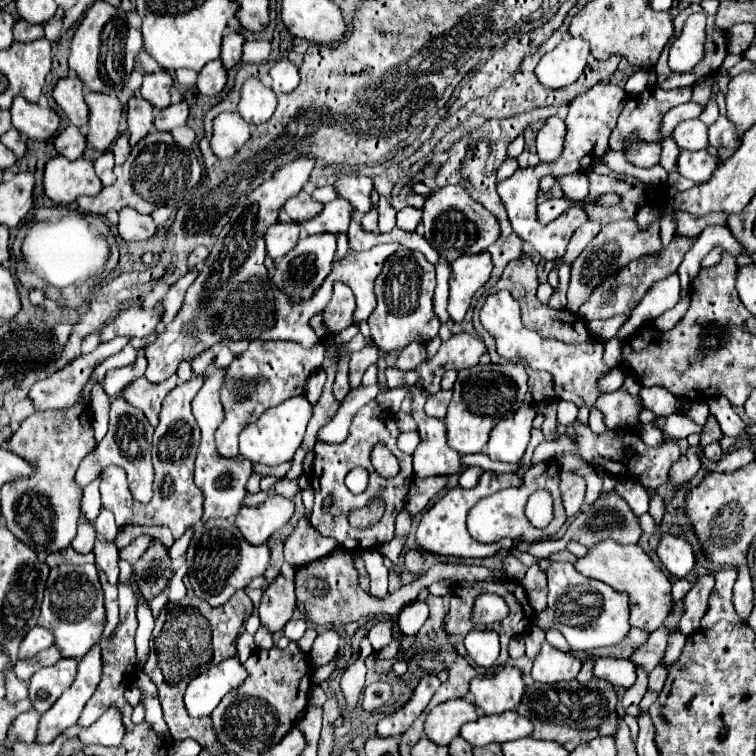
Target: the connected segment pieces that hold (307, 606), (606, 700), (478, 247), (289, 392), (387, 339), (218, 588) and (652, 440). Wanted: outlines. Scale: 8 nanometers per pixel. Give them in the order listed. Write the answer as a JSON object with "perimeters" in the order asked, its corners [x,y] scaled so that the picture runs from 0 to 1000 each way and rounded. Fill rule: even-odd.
{"perimeters":[[[[442,728],[434,738],[426,738],[426,741],[392,751],[389,772],[392,772],[394,807],[402,810],[402,815],[410,823],[426,825],[426,828],[437,828],[437,825],[452,828],[452,825],[463,825],[463,823],[487,817],[489,812],[521,815],[534,802],[540,802],[540,796],[548,796],[553,791],[553,786],[561,780],[561,778],[556,778],[553,767],[548,767],[545,772],[532,775],[524,783],[519,783],[519,788],[511,788],[511,794],[492,791],[487,783],[481,783],[474,775],[474,754],[468,751],[468,738],[463,735],[460,728]]],[[[788,894],[778,905],[767,905],[765,899],[738,905],[706,902],[696,910],[690,929],[683,934],[683,942],[706,958],[706,966],[701,971],[704,976],[738,981],[751,995],[765,984],[780,981],[783,976],[812,974],[817,960],[812,907],[804,899]]],[[[606,243],[579,249],[569,259],[563,259],[563,267],[558,272],[558,294],[561,315],[593,347],[601,347],[606,339],[614,336],[632,336],[653,323],[661,312],[661,299],[653,283],[648,283],[638,270],[624,265],[619,254]]],[[[333,450],[328,463],[307,476],[299,487],[296,508],[291,513],[291,532],[296,540],[296,556],[286,569],[286,590],[296,606],[315,603],[315,574],[331,558],[339,558],[341,550],[376,532],[378,526],[402,521],[407,497],[426,484],[429,458],[421,455],[413,463],[405,463],[394,452],[370,452],[370,450]],[[315,505],[336,505],[336,513],[328,521],[315,521]]],[[[532,328],[521,336],[521,341],[513,341],[495,378],[500,405],[487,421],[492,450],[503,458],[503,463],[529,466],[548,450],[569,452],[579,442],[582,423],[571,407],[574,381],[577,381],[577,360],[574,352],[561,341],[561,336]]],[[[280,685],[275,690],[265,690],[265,696],[257,698],[246,738],[251,772],[259,788],[272,794],[278,802],[291,802],[302,796],[312,780],[325,778],[333,765],[349,759],[357,746],[357,728],[352,720],[331,720],[310,690],[296,685]]],[[[857,558],[857,561],[852,561],[849,582],[852,582],[857,590],[870,590],[870,587],[878,582],[878,574],[876,574],[873,566],[868,566],[865,558]]]]}

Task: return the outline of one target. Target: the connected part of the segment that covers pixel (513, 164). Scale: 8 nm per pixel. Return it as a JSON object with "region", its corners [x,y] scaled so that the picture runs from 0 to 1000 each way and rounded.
{"region":[[[669,209],[669,212],[664,214],[661,225],[659,225],[659,241],[664,241],[664,238],[667,238],[667,235],[672,235],[672,233],[677,233],[683,222],[685,222],[683,209]]]}

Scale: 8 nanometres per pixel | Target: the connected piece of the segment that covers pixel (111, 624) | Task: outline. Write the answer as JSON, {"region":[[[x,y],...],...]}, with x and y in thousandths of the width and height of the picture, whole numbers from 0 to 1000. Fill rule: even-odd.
{"region":[[[130,757],[130,765],[132,765],[132,772],[135,772],[135,780],[138,780],[138,804],[140,804],[140,825],[138,825],[138,833],[135,833],[135,844],[143,844],[153,825],[156,825],[156,796],[153,796],[153,775],[146,775],[138,757]]]}

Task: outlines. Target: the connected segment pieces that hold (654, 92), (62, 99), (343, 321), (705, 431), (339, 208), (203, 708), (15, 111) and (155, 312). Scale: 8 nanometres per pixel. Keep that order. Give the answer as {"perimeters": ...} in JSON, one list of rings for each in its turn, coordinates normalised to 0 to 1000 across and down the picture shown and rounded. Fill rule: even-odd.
{"perimeters":[[[[870,114],[865,116],[857,116],[852,119],[849,124],[844,127],[833,127],[820,156],[817,156],[817,169],[810,173],[806,183],[807,197],[812,200],[824,198],[828,194],[828,185],[837,177],[847,177],[848,185],[856,188],[872,188],[874,184],[873,167],[876,167],[876,153],[897,140],[897,138],[905,138],[915,130],[915,116],[894,116],[894,119],[876,119]]],[[[103,101],[79,103],[71,114],[69,127],[101,169],[108,169],[108,167],[116,164],[116,143],[114,143],[114,135],[111,135],[108,108],[106,108]]],[[[444,373],[442,392],[434,399],[431,410],[426,413],[431,431],[437,431],[439,439],[468,431],[471,429],[468,410],[471,410],[471,394],[468,394],[466,384],[460,378],[455,378],[455,373]]],[[[939,550],[937,558],[929,563],[929,574],[926,574],[926,577],[929,577],[929,579],[926,579],[926,590],[929,590],[929,593],[955,579],[955,569],[952,569],[952,563],[950,563],[950,558],[947,558],[944,550]]],[[[444,262],[439,267],[431,267],[426,280],[418,288],[410,288],[410,291],[402,291],[402,294],[392,294],[392,296],[402,299],[402,304],[407,310],[458,307],[466,280],[468,280],[466,272],[460,272],[460,267],[455,267],[455,262]]],[[[312,868],[275,884],[270,892],[259,894],[246,910],[243,934],[249,944],[254,950],[275,947],[302,915],[312,913],[312,907],[323,902],[323,897],[325,886]]],[[[29,127],[19,130],[13,151],[16,167],[40,185],[63,185],[79,167],[79,156],[69,143],[53,143]]],[[[185,405],[167,407],[164,413],[159,413],[156,421],[151,421],[146,429],[135,434],[132,450],[143,452],[156,442],[175,442],[175,444],[188,447],[204,439],[212,423],[214,423],[214,407],[201,407],[201,410],[190,410]]]]}

